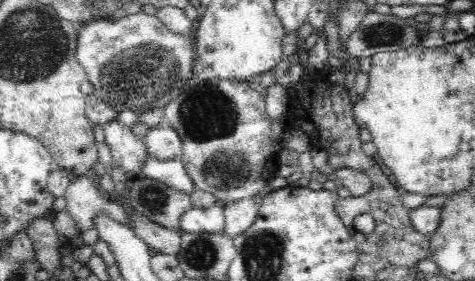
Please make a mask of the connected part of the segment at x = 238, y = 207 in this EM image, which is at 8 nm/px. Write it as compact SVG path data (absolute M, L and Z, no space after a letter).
M259 194L226 204L223 211L225 234L233 238L244 233L256 221L262 202L263 194Z

